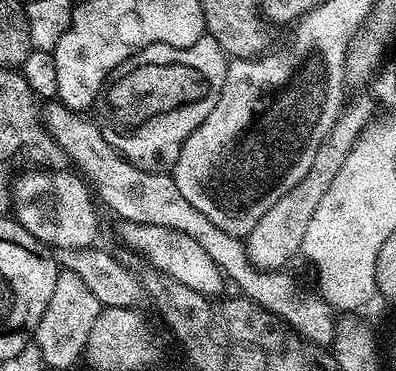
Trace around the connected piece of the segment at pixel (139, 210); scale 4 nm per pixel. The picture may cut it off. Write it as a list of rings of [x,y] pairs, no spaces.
[[[50,102],[45,106],[47,106],[46,109],[44,107],[41,109],[40,119],[46,127],[46,132],[58,144],[61,155],[75,164],[73,167],[84,177],[87,185],[92,189],[93,195],[99,201],[102,199],[116,215],[121,217],[121,221],[132,224],[164,226],[168,230],[180,230],[180,234],[188,234],[188,238],[194,239],[203,248],[204,254],[208,254],[208,258],[212,258],[212,262],[216,262],[216,266],[222,272],[223,277],[229,283],[231,280],[239,288],[235,289],[245,299],[255,300],[260,306],[264,306],[264,310],[268,310],[272,314],[276,314],[281,320],[285,320],[302,337],[303,341],[310,343],[311,340],[314,344],[333,345],[336,316],[331,307],[322,300],[321,295],[313,294],[314,296],[308,296],[300,294],[293,278],[288,274],[289,271],[259,270],[255,268],[246,254],[245,243],[239,237],[232,234],[224,234],[224,230],[220,230],[220,226],[216,226],[216,222],[208,222],[208,218],[204,218],[204,214],[200,214],[200,210],[196,210],[192,206],[192,202],[188,202],[188,198],[184,198],[184,194],[180,194],[180,190],[176,190],[176,182],[173,175],[165,172],[145,172],[130,163],[122,153],[117,152],[106,141],[101,128],[91,117],[89,120],[89,115],[73,112],[67,104],[61,102]]]

